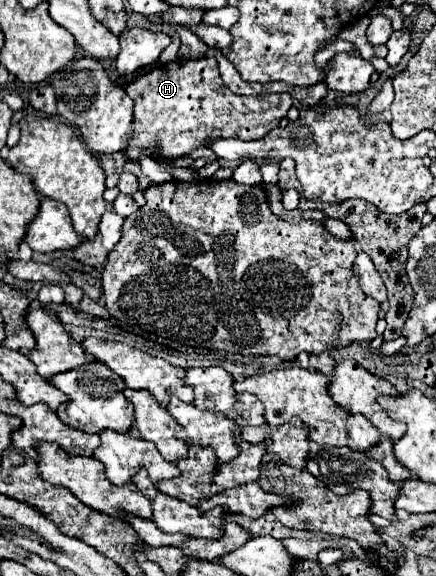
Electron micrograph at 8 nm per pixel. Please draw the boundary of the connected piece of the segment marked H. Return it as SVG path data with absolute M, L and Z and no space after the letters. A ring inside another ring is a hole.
M213 57L175 59L139 75L123 89L135 101L133 135L123 151L131 161L139 161L139 155L147 155L157 161L175 161L189 157L199 147L209 147L215 139L225 137L237 137L243 141L261 139L279 125L293 105L293 97L289 93L269 93L259 97L231 93L223 85L219 65Z

